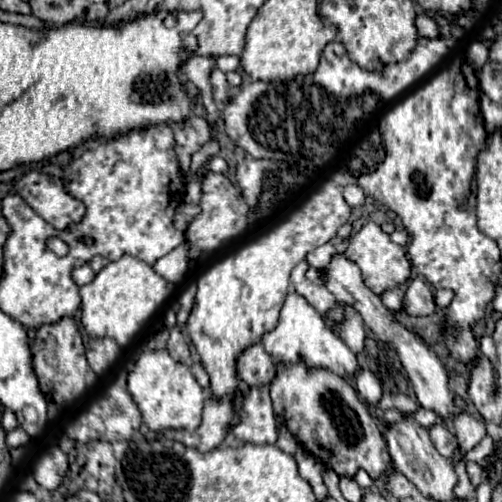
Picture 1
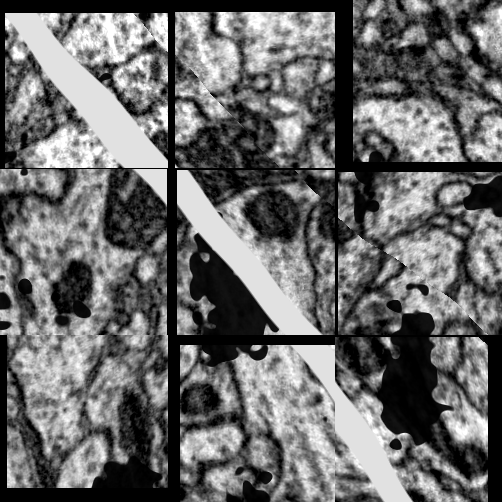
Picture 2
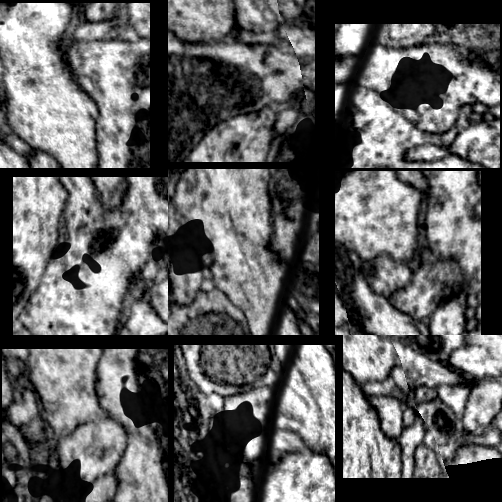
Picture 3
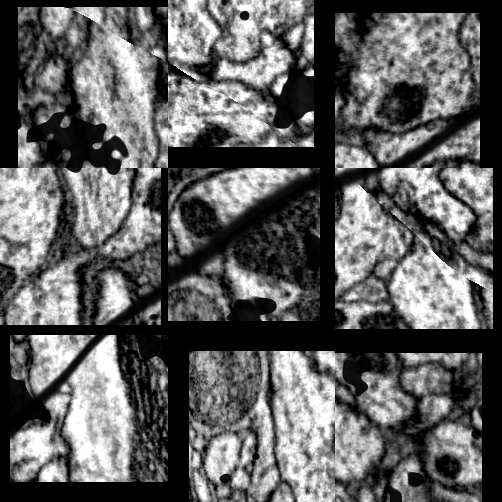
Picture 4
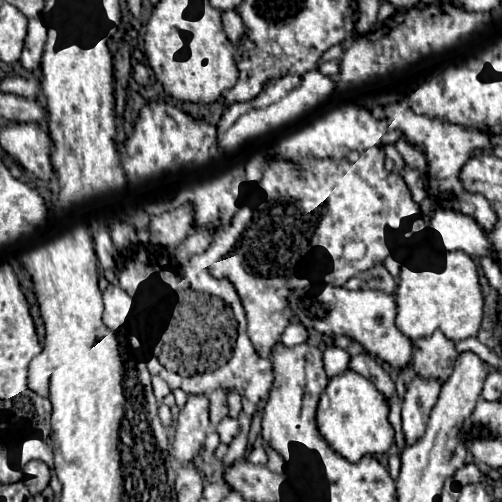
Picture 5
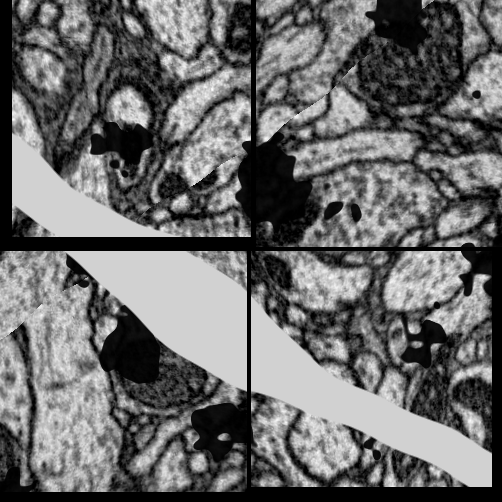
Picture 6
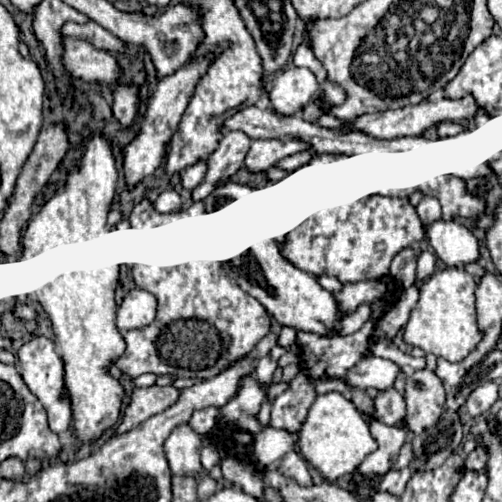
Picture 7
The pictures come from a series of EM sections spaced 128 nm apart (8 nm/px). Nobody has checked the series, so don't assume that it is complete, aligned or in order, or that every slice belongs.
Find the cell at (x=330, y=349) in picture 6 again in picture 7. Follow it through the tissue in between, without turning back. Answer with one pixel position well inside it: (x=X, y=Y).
(x=378, y=372)

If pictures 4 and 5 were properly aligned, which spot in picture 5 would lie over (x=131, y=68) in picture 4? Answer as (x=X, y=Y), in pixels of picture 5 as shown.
(x=83, y=70)

